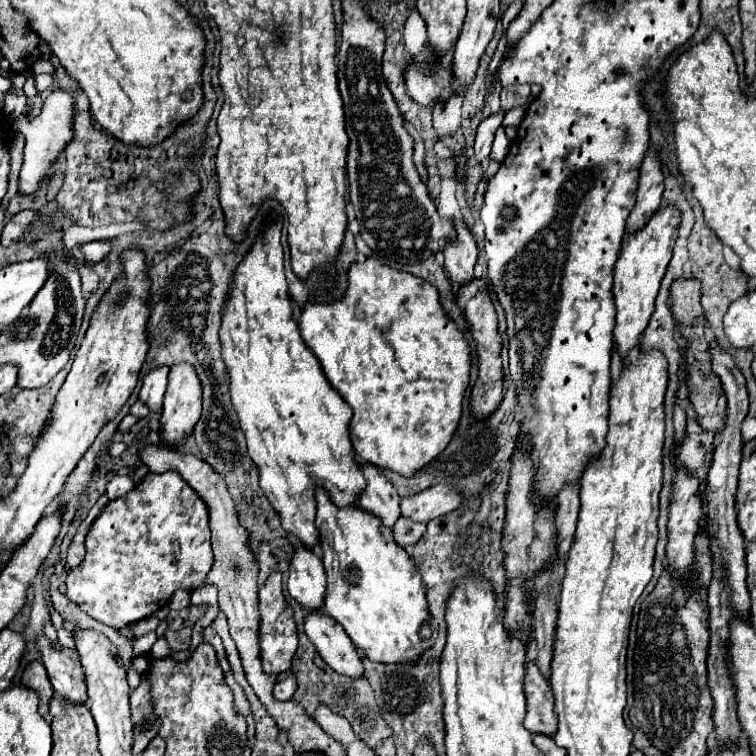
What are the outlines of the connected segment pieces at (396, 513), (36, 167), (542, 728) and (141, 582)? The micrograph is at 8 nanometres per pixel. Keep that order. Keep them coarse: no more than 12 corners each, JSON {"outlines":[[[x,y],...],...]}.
{"outlines":[[[374,466],[358,506],[392,530],[400,518],[396,488]],[[54,90],[24,136],[18,194],[30,196],[74,138],[74,102]],[[534,662],[526,664],[524,690],[528,702],[524,728],[554,736],[550,682]],[[178,472],[104,506],[66,596],[120,630],[204,586],[202,500]]]}

